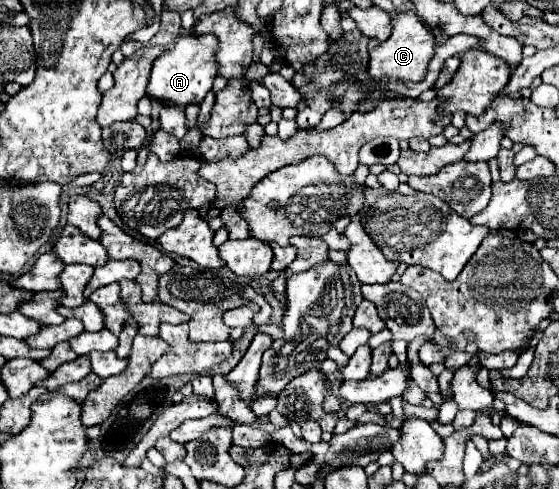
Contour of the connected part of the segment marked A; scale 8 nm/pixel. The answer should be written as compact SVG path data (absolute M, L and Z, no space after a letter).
M213 35L179 37L169 51L165 51L159 59L155 59L151 69L151 79L147 85L147 97L163 107L199 105L205 99L205 95L211 91L213 79L217 75L215 49L217 49L217 39Z

